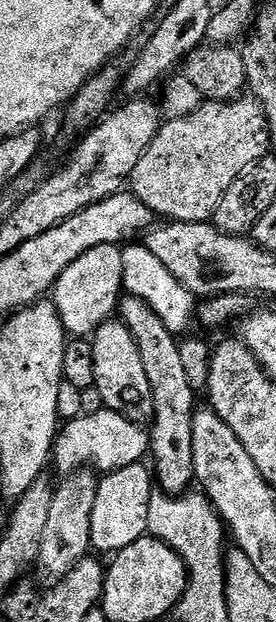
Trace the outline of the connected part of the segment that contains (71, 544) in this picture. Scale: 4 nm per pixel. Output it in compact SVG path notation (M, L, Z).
M85 469L65 476L60 482L54 493L54 501L50 504L40 556L36 558L38 572L40 571L42 578L48 579L49 584L66 577L66 573L70 573L70 569L74 569L78 561L89 558L93 550L90 519L94 517L94 497L98 497L100 479L97 472Z

